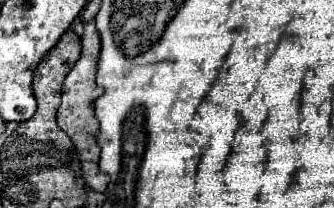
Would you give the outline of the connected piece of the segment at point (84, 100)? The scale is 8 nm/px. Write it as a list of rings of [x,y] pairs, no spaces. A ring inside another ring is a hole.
[[[90,21],[90,23],[86,23],[86,31],[82,35],[82,57],[80,57],[80,61],[76,61],[76,65],[72,67],[72,71],[68,73],[68,77],[64,81],[62,103],[58,107],[58,115],[56,117],[58,117],[60,129],[64,129],[68,133],[68,137],[76,145],[76,151],[80,153],[84,181],[94,191],[106,191],[106,185],[108,185],[110,177],[106,173],[102,173],[100,167],[98,167],[98,161],[100,161],[100,147],[98,147],[98,141],[96,141],[98,119],[94,115],[94,101],[104,93],[104,89],[100,89],[96,85],[98,59],[100,59],[100,33],[98,33],[94,21]]]

